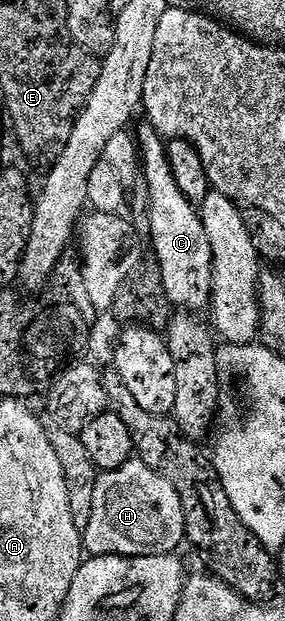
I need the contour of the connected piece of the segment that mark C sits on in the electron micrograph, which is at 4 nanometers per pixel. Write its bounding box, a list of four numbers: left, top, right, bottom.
[149,167,213,310]

